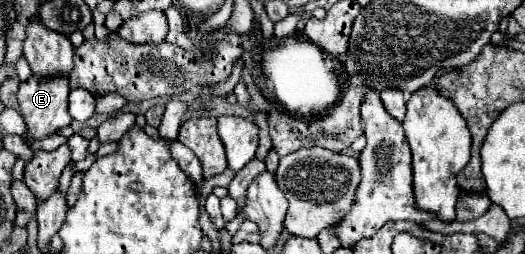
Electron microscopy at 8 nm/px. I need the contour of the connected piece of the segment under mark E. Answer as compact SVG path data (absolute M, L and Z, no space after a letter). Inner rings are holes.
M31 75L27 81L21 81L19 85L19 105L21 105L21 115L27 123L27 137L29 139L43 139L47 135L53 135L57 129L71 125L73 117L67 111L67 97L69 97L69 79L67 75L59 77L35 77Z

